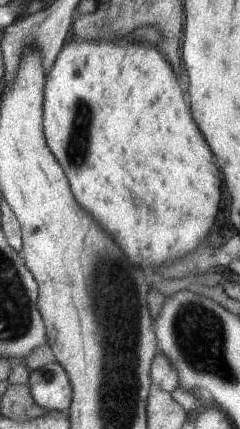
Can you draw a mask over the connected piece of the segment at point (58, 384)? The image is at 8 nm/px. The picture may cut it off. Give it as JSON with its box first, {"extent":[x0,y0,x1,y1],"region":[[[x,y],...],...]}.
{"extent":[28,362,72,411],"region":[[[51,362],[32,370],[28,386],[34,400],[40,406],[59,411],[70,408],[72,385],[67,372],[59,362]]]}

